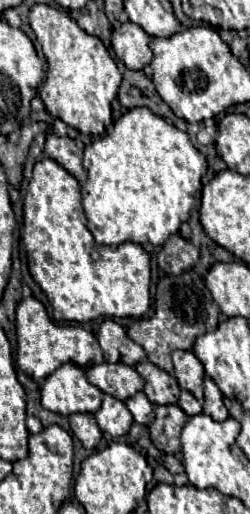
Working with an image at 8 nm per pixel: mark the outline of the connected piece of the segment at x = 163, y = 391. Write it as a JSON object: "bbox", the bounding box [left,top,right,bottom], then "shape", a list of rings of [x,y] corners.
{"bbox":[135,360,179,404],"shape":[[[149,360],[139,362],[135,366],[139,376],[145,380],[145,396],[151,404],[177,404],[179,400],[179,386],[173,376],[169,376],[165,370],[157,368]]]}

